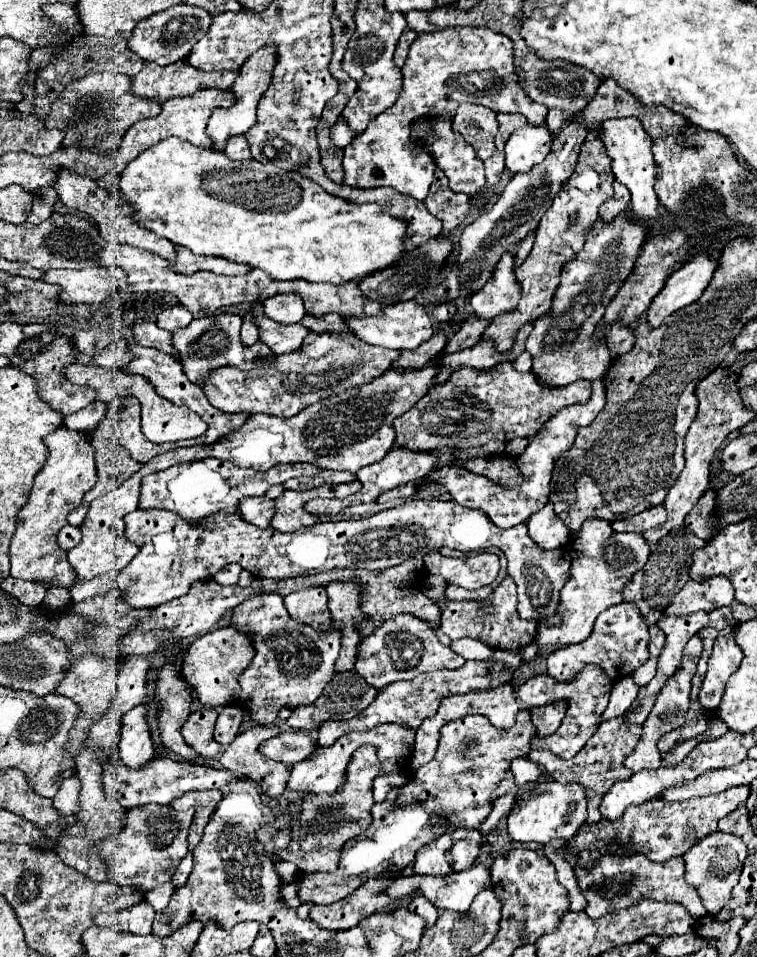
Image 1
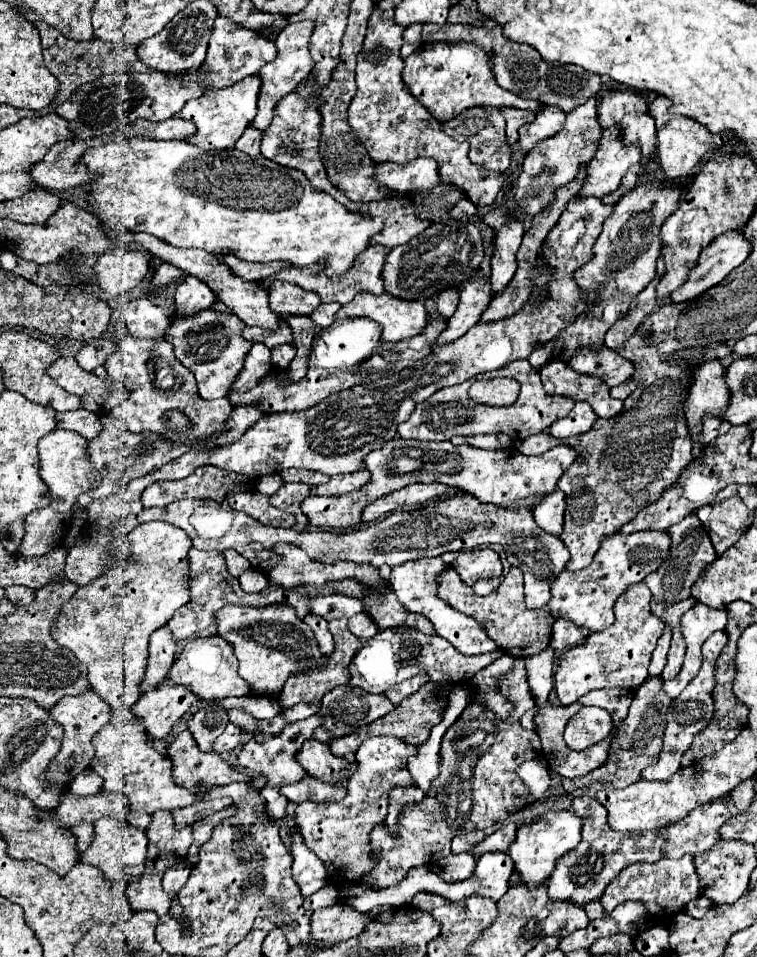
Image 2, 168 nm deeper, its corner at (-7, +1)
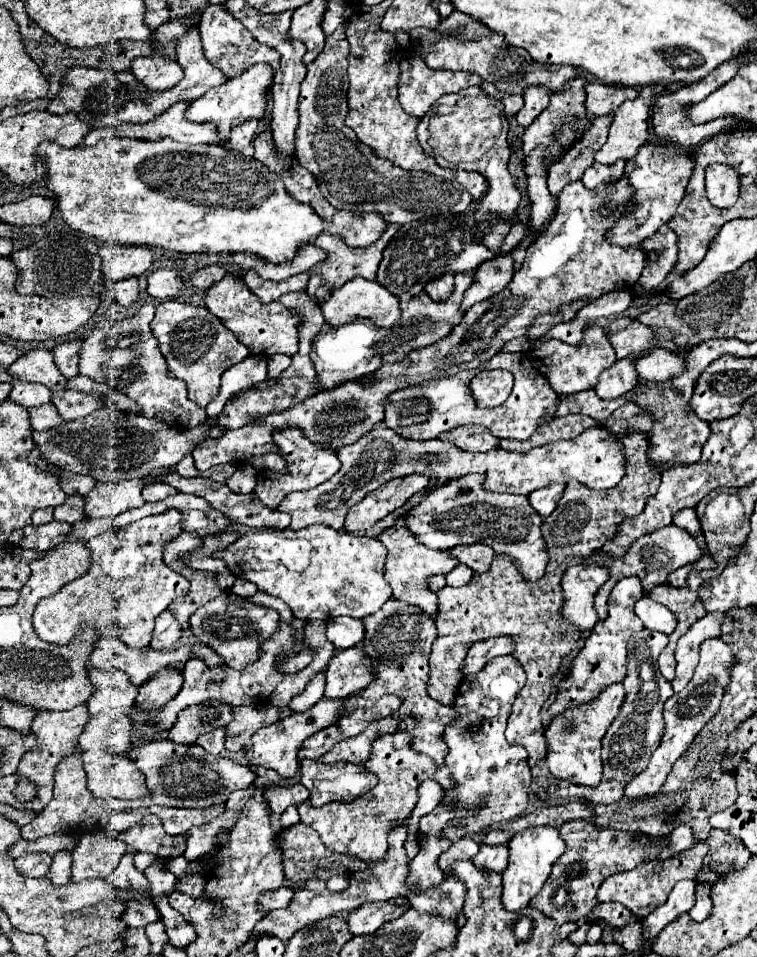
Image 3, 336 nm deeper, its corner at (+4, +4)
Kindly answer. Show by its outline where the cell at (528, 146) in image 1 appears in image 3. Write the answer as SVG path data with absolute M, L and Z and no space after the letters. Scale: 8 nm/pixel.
M528 87L528 91L524 91L524 107L516 113L516 119L522 127L532 125L532 121L548 107L548 91L544 91L544 87Z

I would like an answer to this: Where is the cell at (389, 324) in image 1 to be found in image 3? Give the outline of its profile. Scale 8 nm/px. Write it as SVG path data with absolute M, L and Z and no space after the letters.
M364 277L350 279L344 287L332 291L330 299L322 303L324 319L332 327L350 323L354 319L370 319L378 327L392 327L400 319L400 307L398 307L398 297L394 297L386 287L382 287L378 281L368 281Z

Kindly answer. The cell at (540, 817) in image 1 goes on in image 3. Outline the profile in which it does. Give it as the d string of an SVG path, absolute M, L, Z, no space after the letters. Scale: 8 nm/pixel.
M532 827L528 831L516 833L508 847L510 859L506 871L502 873L502 905L506 911L520 911L542 889L552 871L552 863L556 863L556 859L566 851L566 843L560 839L556 827Z

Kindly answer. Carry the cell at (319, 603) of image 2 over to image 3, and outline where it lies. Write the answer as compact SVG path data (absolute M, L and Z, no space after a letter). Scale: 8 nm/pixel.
M312 525L300 531L252 529L242 535L234 545L214 551L212 557L222 559L234 577L256 583L260 591L280 597L292 609L294 617L304 621L328 621L340 615L362 619L366 615L376 613L388 599L392 599L392 587L384 583L386 547L378 539L336 531L326 525Z

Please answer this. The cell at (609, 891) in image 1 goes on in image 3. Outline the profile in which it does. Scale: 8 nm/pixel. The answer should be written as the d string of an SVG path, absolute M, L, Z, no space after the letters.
M696 843L696 847L692 847L690 851L682 851L680 857L670 857L666 861L660 861L660 859L658 861L642 861L632 871L624 871L624 873L608 877L600 885L596 897L598 897L600 903L604 903L604 901L618 901L618 903L622 903L638 919L648 917L656 907L660 907L668 899L672 887L678 881L682 881L682 879L696 879L696 871L700 871L702 859L704 859L706 853L708 853L708 843Z

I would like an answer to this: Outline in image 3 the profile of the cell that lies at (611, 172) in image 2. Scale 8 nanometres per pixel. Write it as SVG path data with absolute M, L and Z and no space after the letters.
M650 85L640 91L634 101L626 101L614 113L614 123L610 127L610 135L606 145L596 153L598 163L614 165L618 159L632 159L638 149L648 141L650 127L650 111L652 99L658 97L666 87Z

